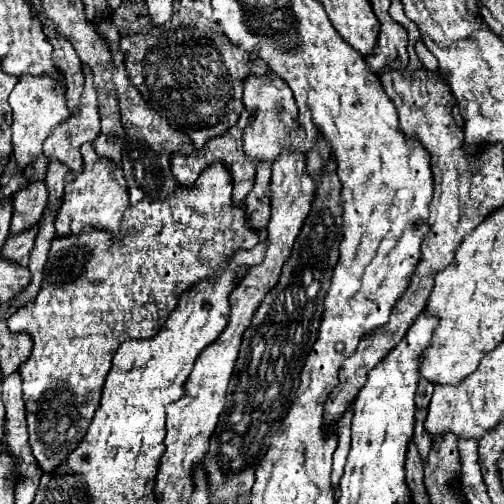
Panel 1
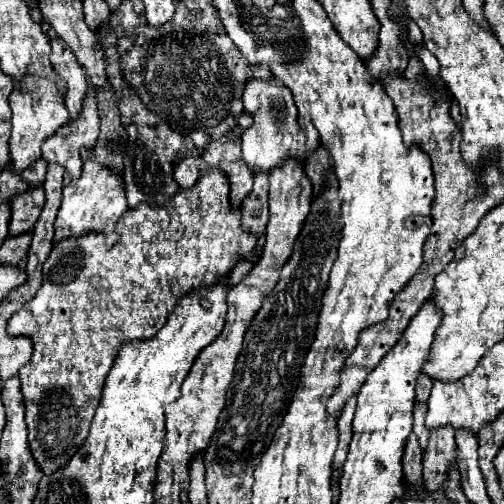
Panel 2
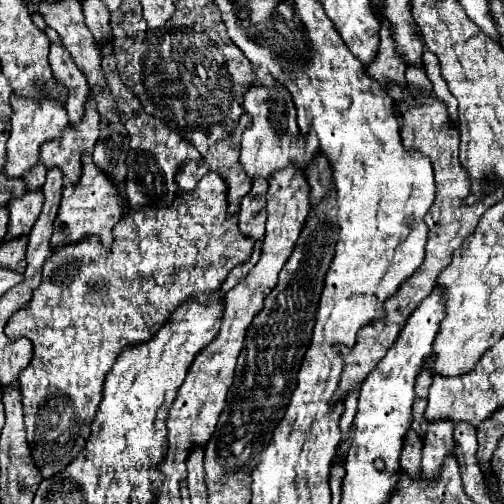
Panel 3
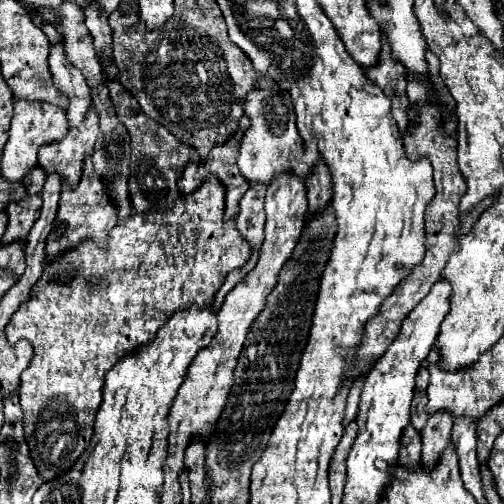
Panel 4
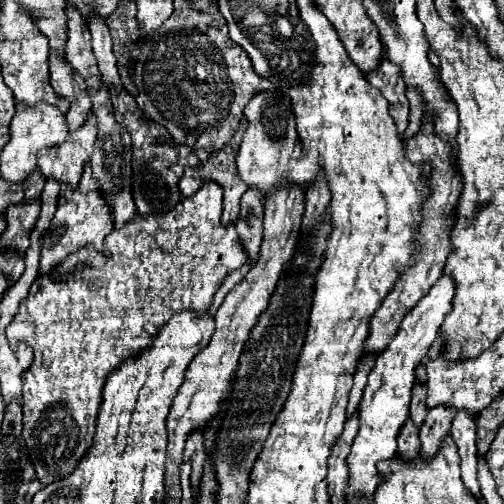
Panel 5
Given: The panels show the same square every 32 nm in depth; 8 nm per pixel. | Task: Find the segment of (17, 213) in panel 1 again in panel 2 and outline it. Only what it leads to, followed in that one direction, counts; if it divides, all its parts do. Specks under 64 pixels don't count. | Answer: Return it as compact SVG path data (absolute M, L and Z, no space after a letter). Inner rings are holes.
M30 186L30 190L12 198L12 218L10 218L10 236L30 232L44 208L44 186Z

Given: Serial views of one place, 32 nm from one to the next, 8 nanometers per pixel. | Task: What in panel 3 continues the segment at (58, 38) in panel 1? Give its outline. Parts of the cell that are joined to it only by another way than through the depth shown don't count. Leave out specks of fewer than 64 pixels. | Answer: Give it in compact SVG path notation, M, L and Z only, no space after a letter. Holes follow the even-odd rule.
M52 42L52 46L50 46L50 66L52 66L56 80L60 80L60 84L66 86L66 90L68 90L66 110L68 110L70 122L78 122L80 116L84 116L84 106L86 106L88 96L90 96L86 76L74 64L70 52L64 48L62 42Z

